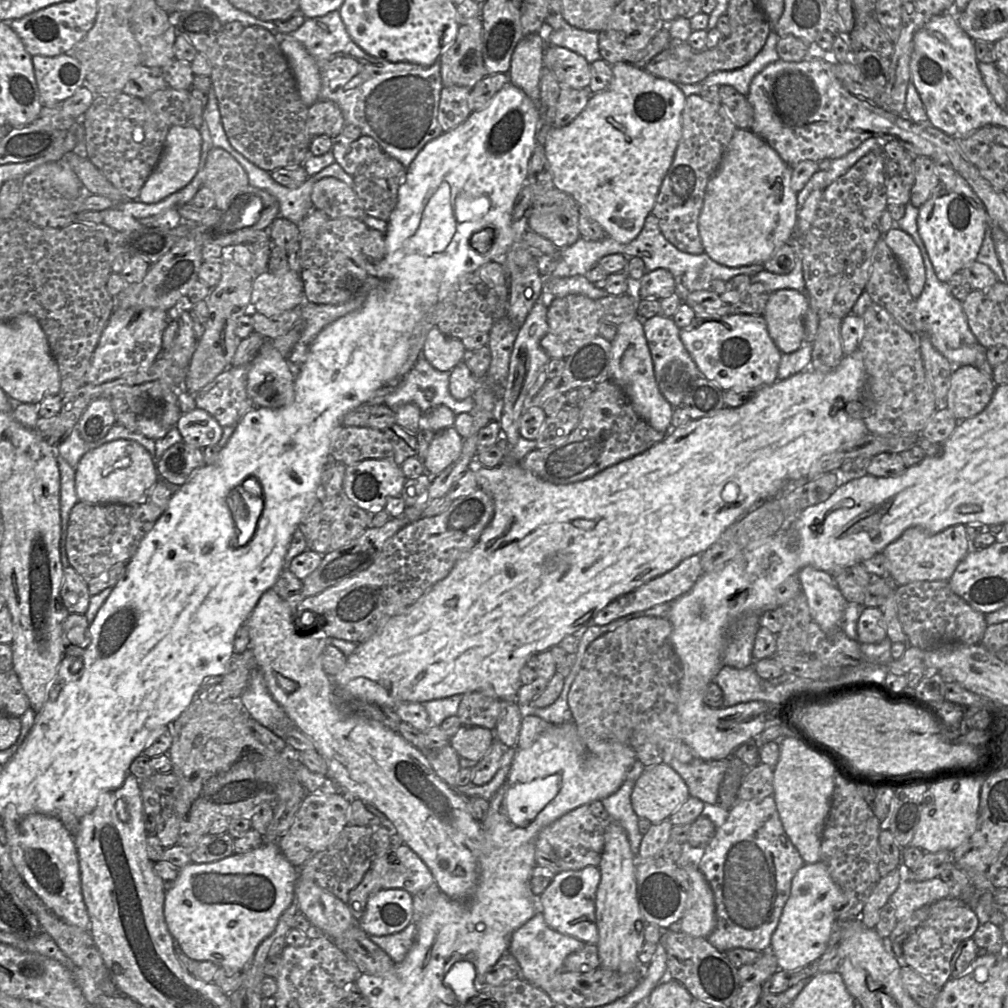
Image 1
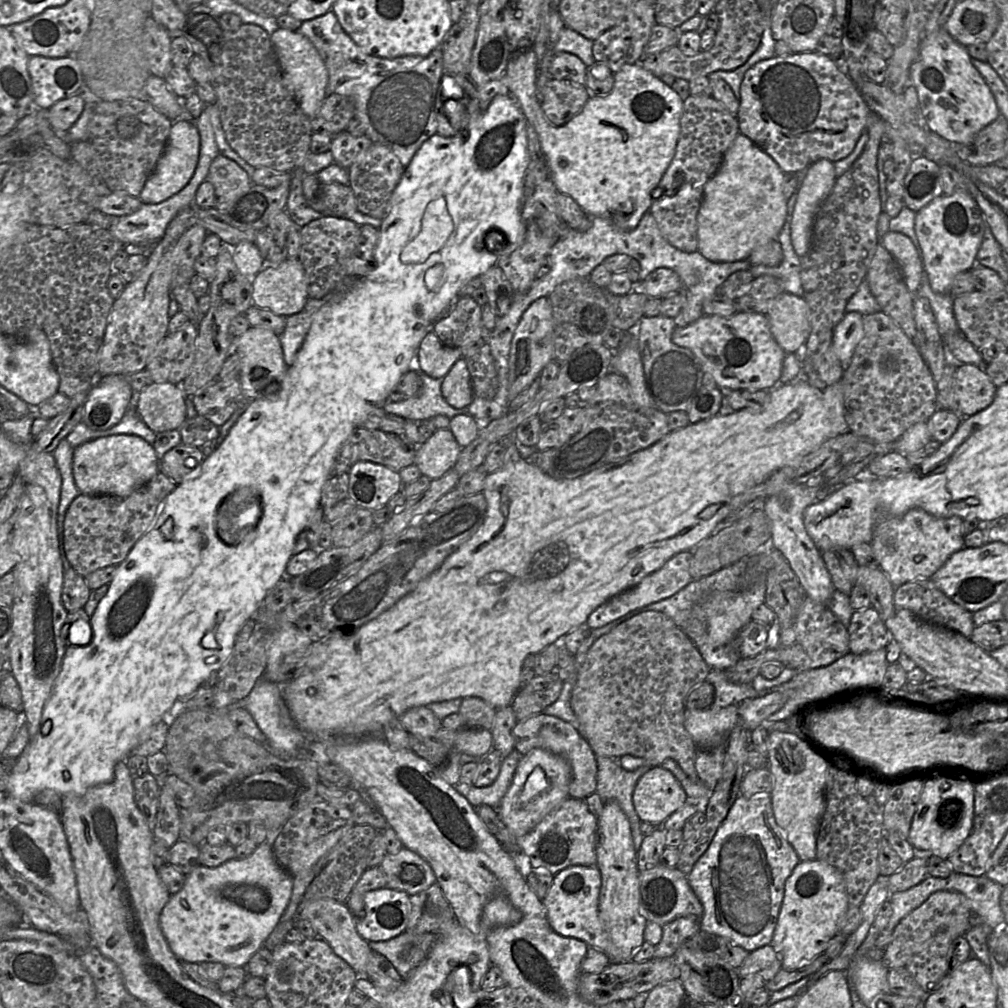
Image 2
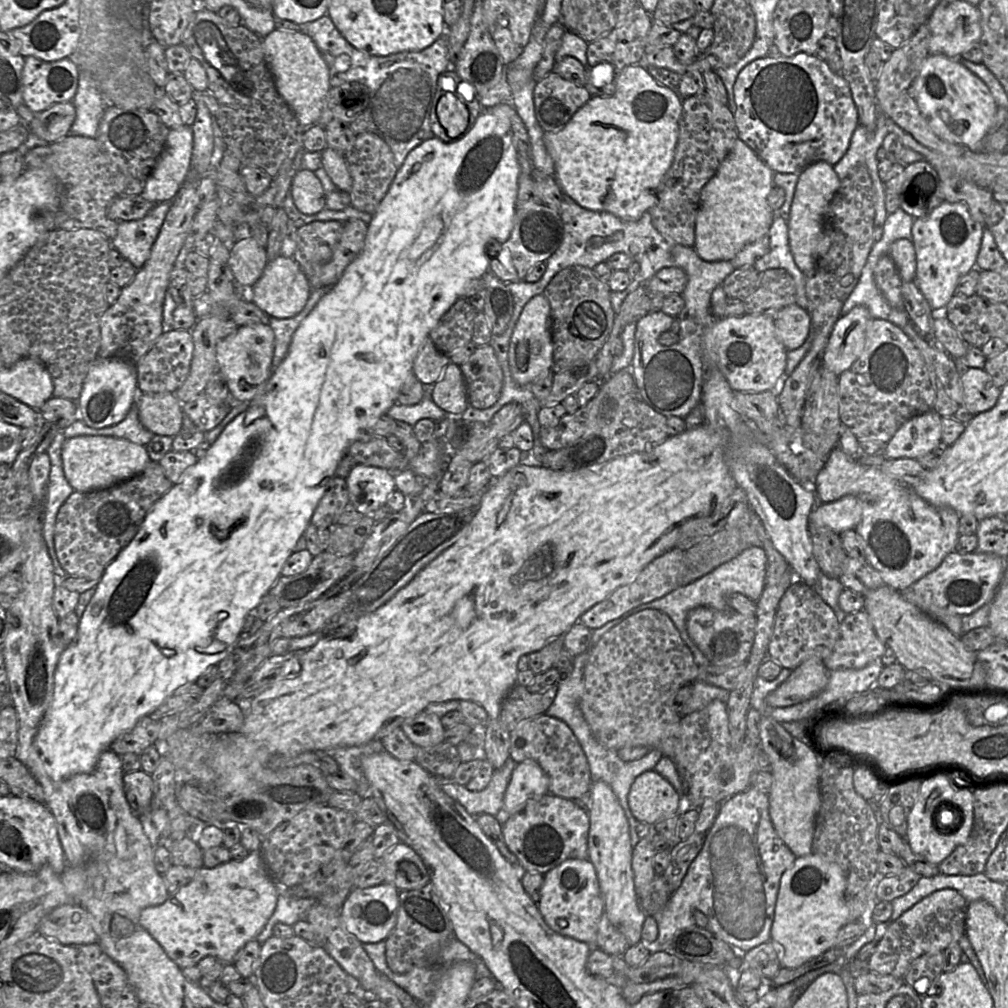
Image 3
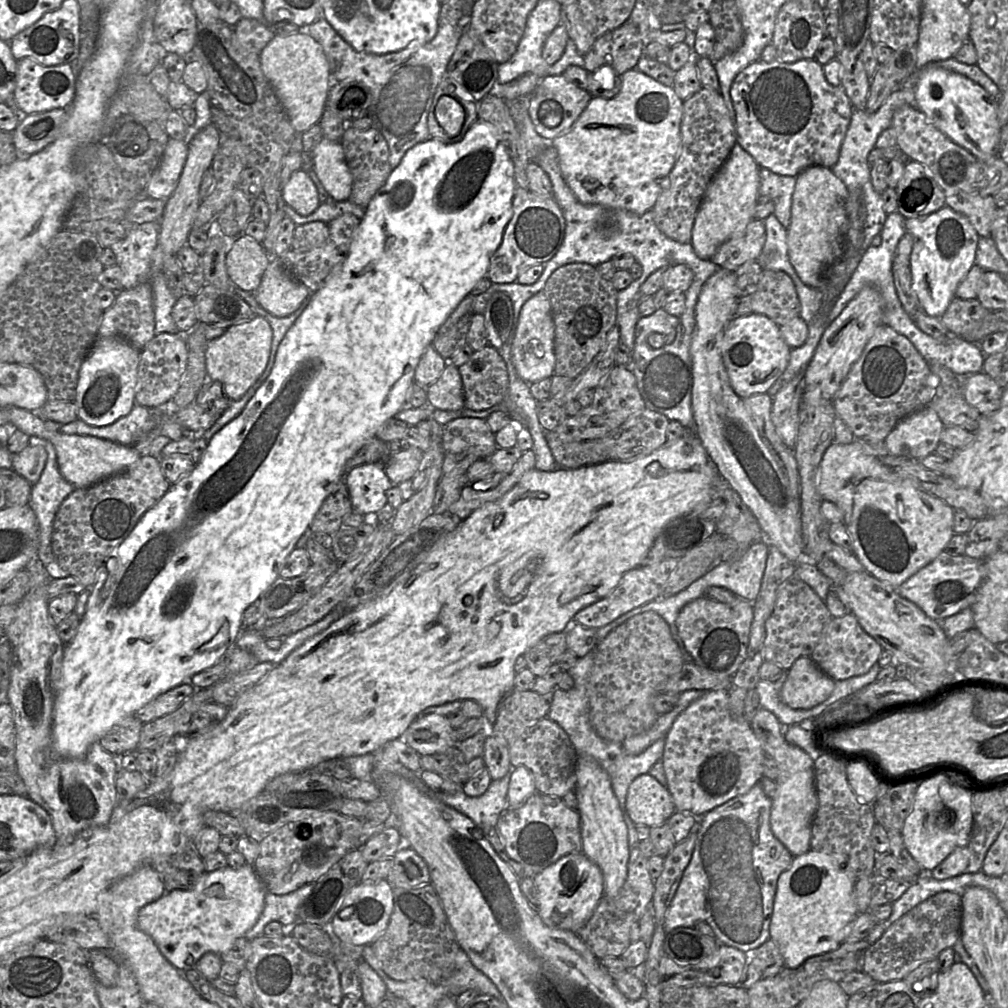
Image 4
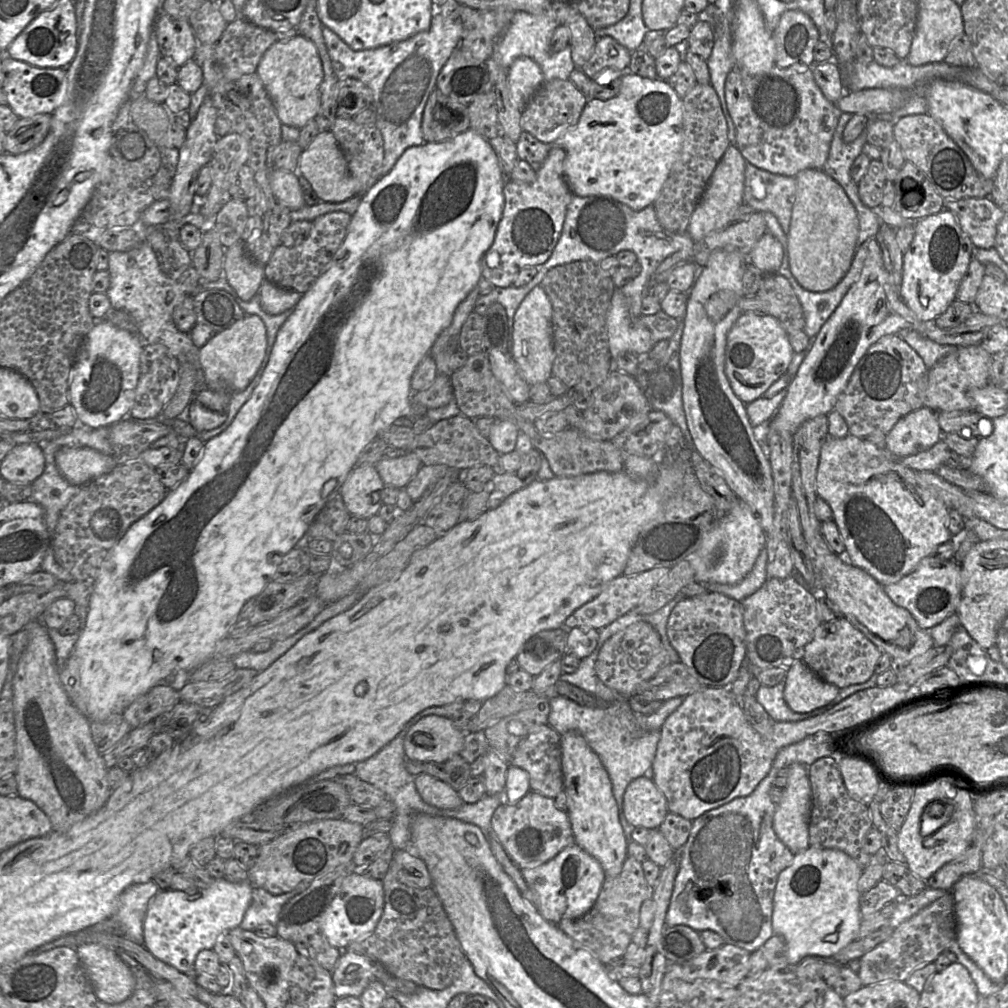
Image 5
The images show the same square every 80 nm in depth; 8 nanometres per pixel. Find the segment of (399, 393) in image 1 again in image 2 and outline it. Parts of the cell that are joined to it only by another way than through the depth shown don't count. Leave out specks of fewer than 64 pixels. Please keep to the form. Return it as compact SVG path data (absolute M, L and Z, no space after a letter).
M416 362L412 364L411 370L415 370L421 379L419 394L403 401L387 401L382 406L386 413L418 423L436 415L445 415L450 419L462 414L468 415L468 407L456 409L445 401L441 394L442 379L432 378L419 371Z

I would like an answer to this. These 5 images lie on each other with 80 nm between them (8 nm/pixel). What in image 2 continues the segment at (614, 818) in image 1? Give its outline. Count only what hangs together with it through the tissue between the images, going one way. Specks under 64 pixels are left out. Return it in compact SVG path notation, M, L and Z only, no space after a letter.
M596 756L597 788L596 793L604 802L616 802L630 823L631 835L636 854L641 847L644 836L640 831L640 818L632 801L632 795L639 779L652 766L642 766L634 771L627 771L619 764L619 759Z

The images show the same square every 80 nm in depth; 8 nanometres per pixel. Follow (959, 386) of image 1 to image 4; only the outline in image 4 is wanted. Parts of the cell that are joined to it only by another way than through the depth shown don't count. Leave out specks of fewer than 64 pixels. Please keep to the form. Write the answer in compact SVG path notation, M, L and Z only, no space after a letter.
M984 371L962 377L963 396L967 403L982 415L997 411L1001 406L1004 389Z

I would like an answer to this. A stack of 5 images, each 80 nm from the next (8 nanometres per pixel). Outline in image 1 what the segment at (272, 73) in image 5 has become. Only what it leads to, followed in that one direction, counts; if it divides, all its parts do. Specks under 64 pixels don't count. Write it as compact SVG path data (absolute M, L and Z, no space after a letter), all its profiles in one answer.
M291 33L276 35L295 76L302 101L312 106L319 100L321 75L314 57Z

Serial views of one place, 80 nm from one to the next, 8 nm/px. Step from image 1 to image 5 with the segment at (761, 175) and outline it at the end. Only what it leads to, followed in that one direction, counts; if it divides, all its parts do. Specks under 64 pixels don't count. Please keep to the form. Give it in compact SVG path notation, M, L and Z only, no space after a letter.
M729 146L717 164L691 218L687 233L695 242L734 223L734 214L743 204L746 161L736 146Z

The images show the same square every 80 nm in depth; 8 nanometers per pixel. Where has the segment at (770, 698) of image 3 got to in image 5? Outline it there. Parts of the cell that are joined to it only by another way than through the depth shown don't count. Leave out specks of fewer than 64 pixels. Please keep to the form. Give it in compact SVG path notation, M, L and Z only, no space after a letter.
M802 660L786 669L784 700L796 713L809 713L828 705L839 690L821 679Z

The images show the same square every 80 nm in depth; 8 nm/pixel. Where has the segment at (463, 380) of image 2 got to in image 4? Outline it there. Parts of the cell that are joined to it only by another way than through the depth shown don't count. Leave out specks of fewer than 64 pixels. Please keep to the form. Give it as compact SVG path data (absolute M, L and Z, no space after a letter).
M447 362L440 377L426 388L427 402L435 409L462 411L464 392L458 367Z

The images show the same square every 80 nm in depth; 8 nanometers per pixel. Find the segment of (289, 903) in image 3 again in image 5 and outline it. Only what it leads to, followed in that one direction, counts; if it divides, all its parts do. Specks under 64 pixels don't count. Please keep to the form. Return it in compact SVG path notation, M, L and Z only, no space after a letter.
M303 881L292 891L280 895L274 895L262 888L254 887L251 905L245 912L240 927L247 931L253 931L260 924L276 925L283 905L304 891L309 884L309 881Z

